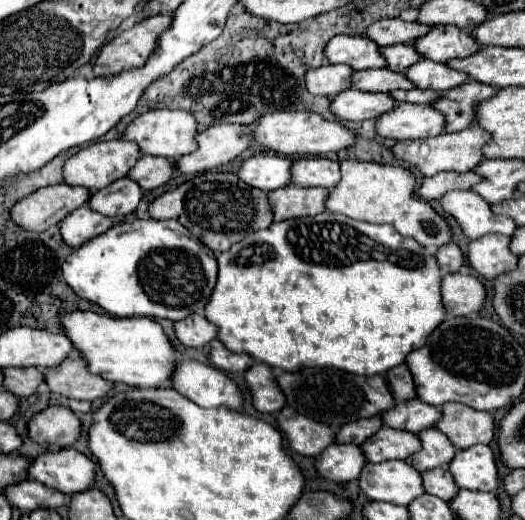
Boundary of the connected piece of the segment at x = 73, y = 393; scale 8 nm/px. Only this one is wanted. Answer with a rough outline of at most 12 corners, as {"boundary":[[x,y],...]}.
{"boundary":[[83,357],[45,371],[49,391],[103,399],[111,381],[89,373]]}

